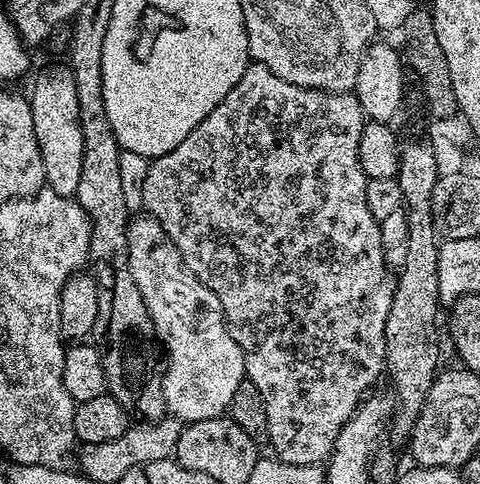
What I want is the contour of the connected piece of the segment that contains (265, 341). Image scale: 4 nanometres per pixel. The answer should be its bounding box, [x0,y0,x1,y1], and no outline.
[143,62,396,466]

